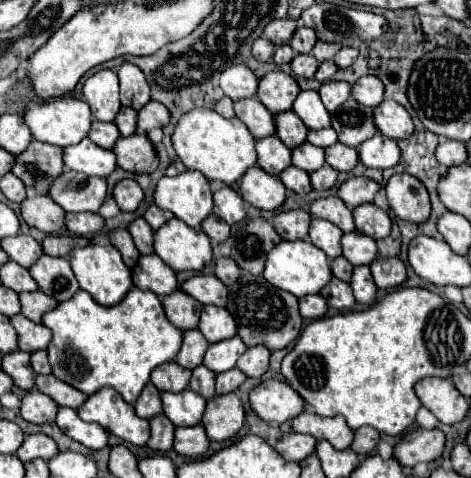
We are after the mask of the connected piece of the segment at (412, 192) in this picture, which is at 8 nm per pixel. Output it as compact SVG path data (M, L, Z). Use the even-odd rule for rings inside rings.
M393 175L385 187L391 209L399 219L425 223L431 217L431 199L427 187L413 175Z

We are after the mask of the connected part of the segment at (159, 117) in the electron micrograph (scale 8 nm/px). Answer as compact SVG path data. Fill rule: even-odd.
M151 101L147 103L141 111L139 111L139 119L137 119L137 131L139 133L147 133L155 127L167 127L171 121L171 113L169 109L163 105L163 103L157 103L157 101Z

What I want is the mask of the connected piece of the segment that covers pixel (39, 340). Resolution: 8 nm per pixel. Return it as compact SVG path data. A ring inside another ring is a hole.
M25 315L11 317L11 323L19 337L19 349L35 353L39 349L47 349L47 343L51 343L51 331L43 327L41 323L33 323L25 319Z

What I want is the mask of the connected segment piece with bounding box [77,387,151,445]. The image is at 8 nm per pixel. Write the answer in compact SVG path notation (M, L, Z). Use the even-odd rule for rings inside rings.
M103 387L91 395L77 413L83 421L99 423L109 433L115 433L119 439L133 445L147 445L147 439L151 437L149 421L135 415L133 405L125 403L111 387Z

